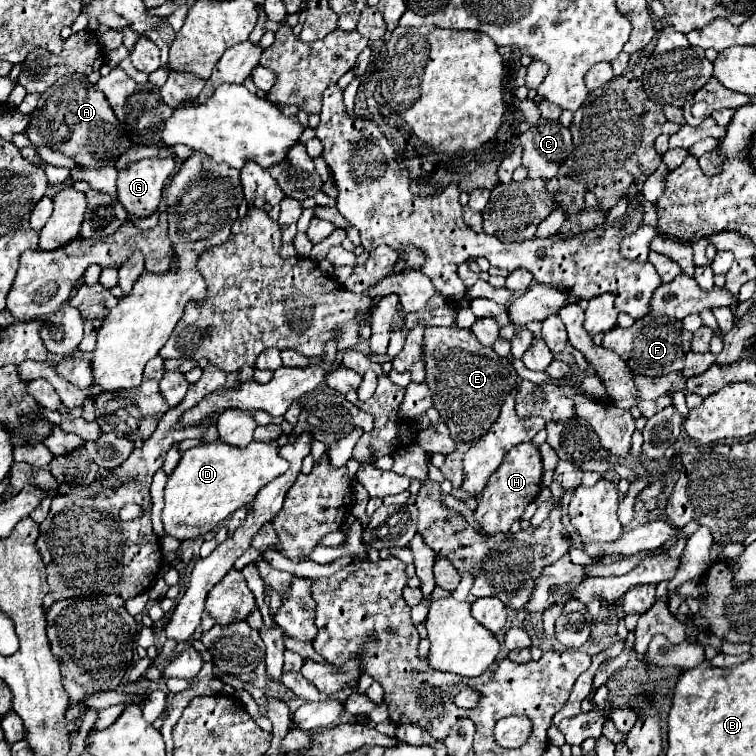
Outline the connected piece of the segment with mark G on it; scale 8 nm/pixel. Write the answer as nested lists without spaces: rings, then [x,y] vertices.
[[[140,159],[118,173],[118,201],[130,215],[148,217],[162,199],[162,189],[174,171],[174,159]]]

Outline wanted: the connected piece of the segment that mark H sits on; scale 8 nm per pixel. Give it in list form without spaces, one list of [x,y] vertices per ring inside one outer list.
[[[532,441],[514,445],[506,453],[506,457],[504,457],[502,465],[496,469],[496,473],[492,473],[492,477],[488,479],[488,485],[484,487],[482,495],[478,497],[478,507],[474,511],[474,519],[478,521],[482,531],[486,535],[510,531],[510,525],[520,519],[520,515],[524,513],[524,507],[536,499],[536,495],[540,491],[540,483],[542,483],[540,477],[542,477],[540,447],[534,445]]]

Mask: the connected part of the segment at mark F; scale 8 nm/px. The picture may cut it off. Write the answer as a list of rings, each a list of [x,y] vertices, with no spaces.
[[[648,315],[648,317],[636,319],[636,323],[628,329],[614,327],[608,333],[604,333],[602,347],[618,353],[634,373],[656,377],[672,371],[682,371],[684,355],[690,351],[690,341],[692,341],[692,333],[686,331],[680,321],[658,319]]]

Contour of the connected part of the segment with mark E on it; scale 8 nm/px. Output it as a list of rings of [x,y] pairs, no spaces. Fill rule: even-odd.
[[[428,327],[424,331],[424,365],[426,385],[434,399],[434,409],[440,413],[456,443],[456,451],[446,457],[440,471],[454,487],[462,485],[462,455],[470,449],[498,419],[504,397],[516,387],[518,375],[508,359],[494,353],[492,347],[478,343],[470,329]]]

